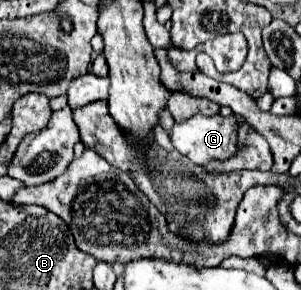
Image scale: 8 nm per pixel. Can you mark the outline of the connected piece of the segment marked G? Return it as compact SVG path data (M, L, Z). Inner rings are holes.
M219 114L215 116L195 116L187 122L175 122L169 130L169 138L183 156L187 156L195 164L205 164L211 160L225 160L237 152L237 130L245 120L241 116L229 116L223 118Z

